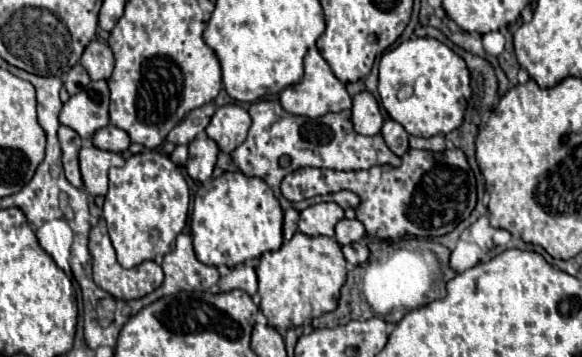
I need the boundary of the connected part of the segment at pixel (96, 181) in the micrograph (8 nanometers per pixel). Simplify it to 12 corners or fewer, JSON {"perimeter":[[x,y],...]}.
{"perimeter":[[92,143],[80,149],[80,171],[90,195],[106,195],[108,169],[124,157]]}

